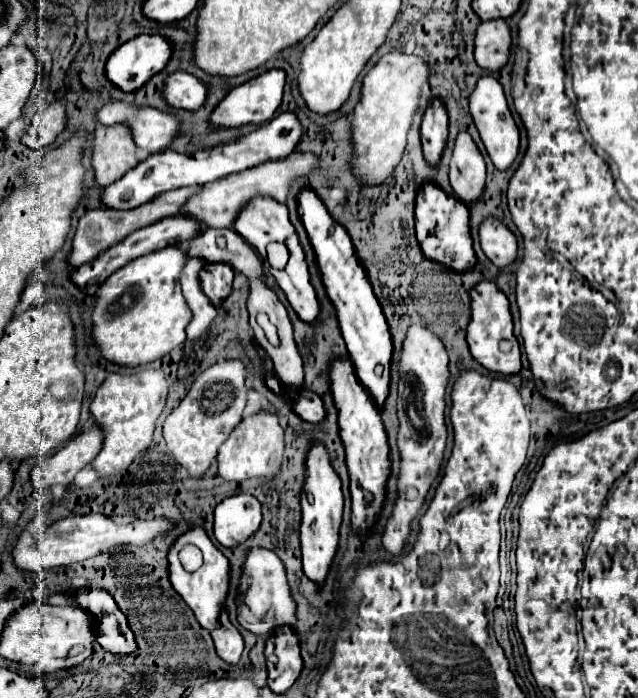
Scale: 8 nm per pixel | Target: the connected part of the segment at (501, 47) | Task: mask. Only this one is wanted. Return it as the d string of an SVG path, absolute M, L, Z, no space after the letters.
M480 21L474 37L474 59L486 71L498 71L510 55L510 29L506 21Z

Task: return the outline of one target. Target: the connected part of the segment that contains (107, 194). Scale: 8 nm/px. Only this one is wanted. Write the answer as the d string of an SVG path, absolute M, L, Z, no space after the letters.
M282 113L262 125L260 129L238 137L236 141L230 141L220 147L204 149L204 151L194 151L194 153L176 153L176 151L162 151L150 155L146 161L138 163L132 171L128 171L122 179L112 183L112 187L106 187L100 191L100 201L108 209L134 209L142 203L148 203L156 195L164 191L172 191L178 187L196 187L196 185L206 185L210 181L222 179L230 173L238 173L250 167L256 167L260 163L272 161L272 159L284 159L290 155L296 147L296 143L302 137L302 125L298 123L294 113Z

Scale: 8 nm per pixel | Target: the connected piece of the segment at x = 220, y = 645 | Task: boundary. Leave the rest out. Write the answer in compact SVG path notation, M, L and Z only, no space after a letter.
M224 609L220 611L220 627L212 629L210 635L212 635L212 641L214 641L216 653L226 663L236 665L240 661L240 655L242 655L242 649L244 649L244 641L242 641L242 635L238 633L238 629L228 621L228 613Z

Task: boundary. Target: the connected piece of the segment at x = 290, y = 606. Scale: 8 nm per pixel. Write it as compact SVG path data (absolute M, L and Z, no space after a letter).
M252 547L246 553L244 565L242 565L242 577L240 577L240 595L244 605L250 609L250 617L242 619L238 615L238 623L252 631L254 635L260 635L264 639L268 639L272 635L272 631L282 625L296 625L296 603L290 595L290 587L288 587L288 579L286 579L286 571L284 565L280 563L280 559L262 547Z

